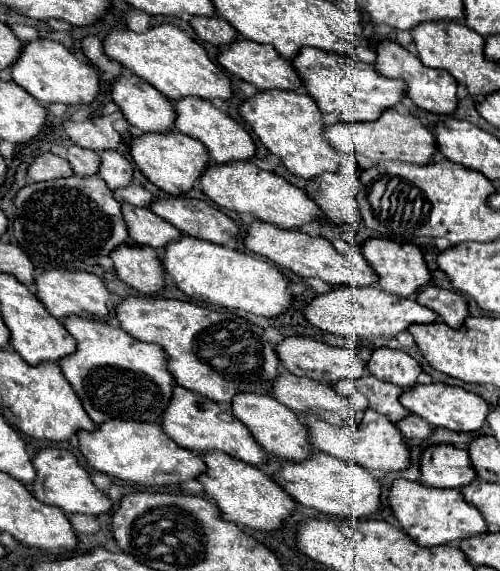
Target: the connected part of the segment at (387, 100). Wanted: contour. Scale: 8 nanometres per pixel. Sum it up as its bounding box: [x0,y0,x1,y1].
[292,47,408,123]

